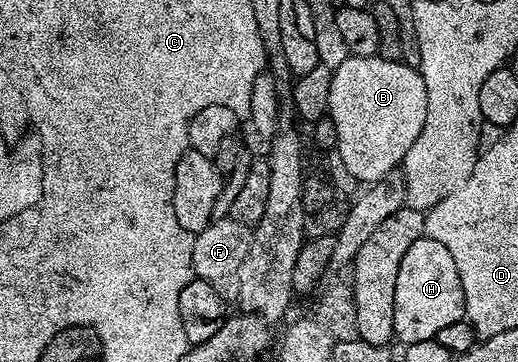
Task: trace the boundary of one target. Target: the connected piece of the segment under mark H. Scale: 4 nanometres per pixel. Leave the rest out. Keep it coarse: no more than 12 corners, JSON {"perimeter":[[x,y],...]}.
{"perimeter":[[421,236],[395,279],[394,338],[437,338],[465,317],[443,243]]}

